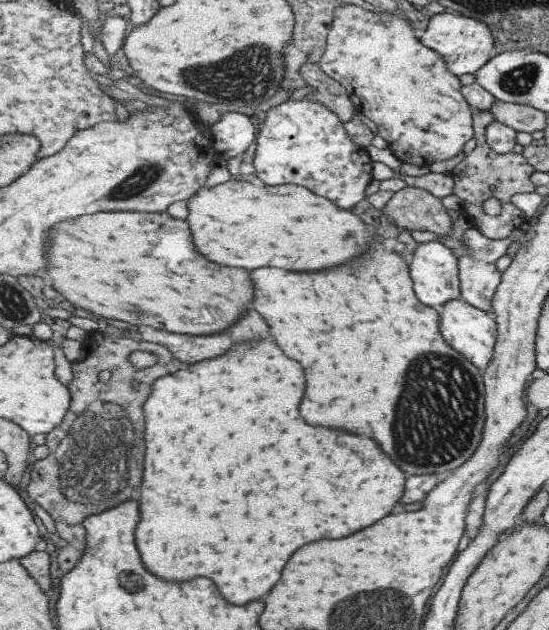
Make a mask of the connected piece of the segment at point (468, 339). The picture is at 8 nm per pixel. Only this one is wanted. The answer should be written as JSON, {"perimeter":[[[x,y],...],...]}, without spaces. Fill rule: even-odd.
{"perimeter":[[[458,299],[448,301],[446,305],[440,308],[440,329],[443,330],[443,337],[446,338],[446,341],[454,349],[459,350],[464,357],[468,357],[474,365],[485,370],[491,364],[499,336],[498,324],[492,313]]]}

